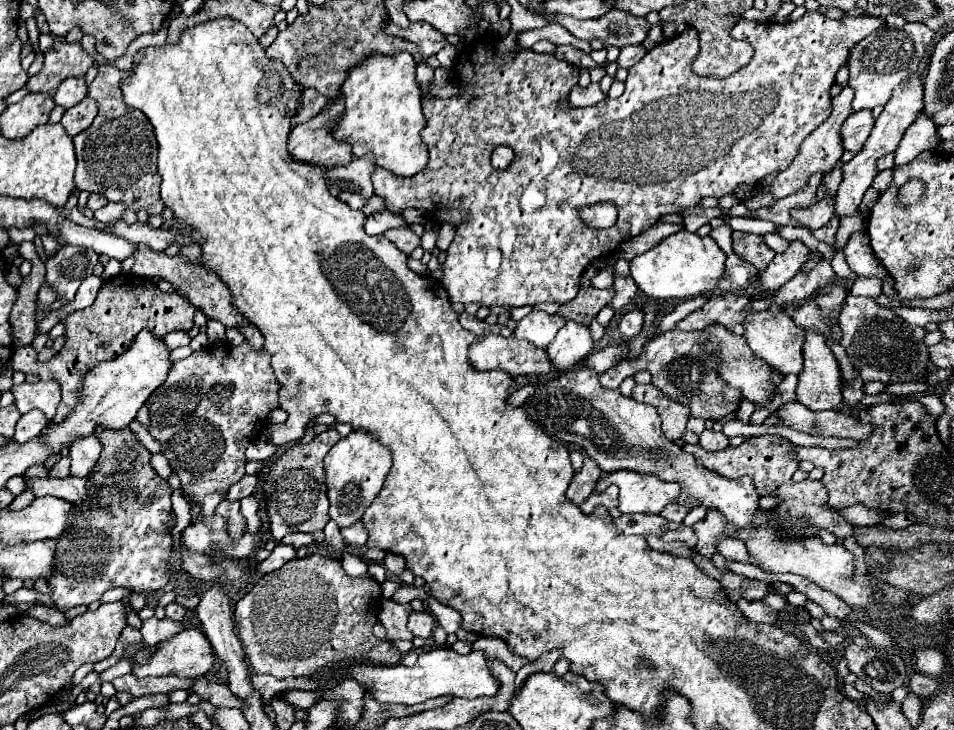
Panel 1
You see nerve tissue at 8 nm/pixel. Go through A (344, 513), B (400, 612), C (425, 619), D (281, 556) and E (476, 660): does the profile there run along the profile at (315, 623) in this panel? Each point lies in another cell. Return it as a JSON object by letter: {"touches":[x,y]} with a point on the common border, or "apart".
{"A":"apart","B":{"touches":[378,610]},"C":"apart","D":{"touches":[277,568]},"E":{"touches":[372,663]}}

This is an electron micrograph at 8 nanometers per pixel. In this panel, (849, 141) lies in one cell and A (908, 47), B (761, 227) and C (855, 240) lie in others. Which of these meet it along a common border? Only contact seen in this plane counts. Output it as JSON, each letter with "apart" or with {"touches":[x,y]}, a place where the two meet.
{"A":{"touches":[862,109]},"B":"apart","C":"apart"}

